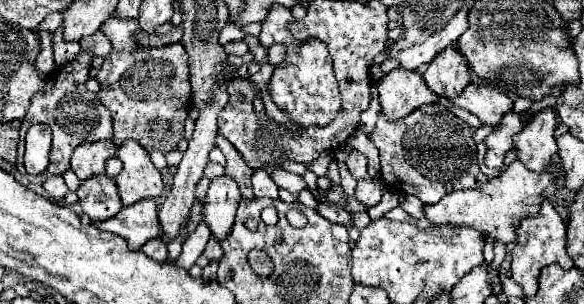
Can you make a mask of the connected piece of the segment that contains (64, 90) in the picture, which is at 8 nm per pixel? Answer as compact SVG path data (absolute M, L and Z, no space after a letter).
M79 51L75 55L75 59L61 69L55 69L51 75L47 75L45 79L45 87L33 97L31 107L25 115L25 121L21 123L21 139L25 137L27 129L33 123L45 123L51 127L53 131L53 141L51 141L51 155L49 155L49 165L45 169L43 175L29 175L25 169L21 169L21 161L23 161L23 147L19 145L19 153L17 153L17 169L35 185L41 185L47 177L53 175L63 175L69 169L69 157L75 151L75 147L83 145L83 143L93 143L93 141L101 141L101 139L111 139L113 135L113 119L109 115L109 109L105 109L105 105L95 105L99 101L99 97L89 91L85 87L85 81L89 79L89 67L91 67L91 59L93 53L89 51Z

